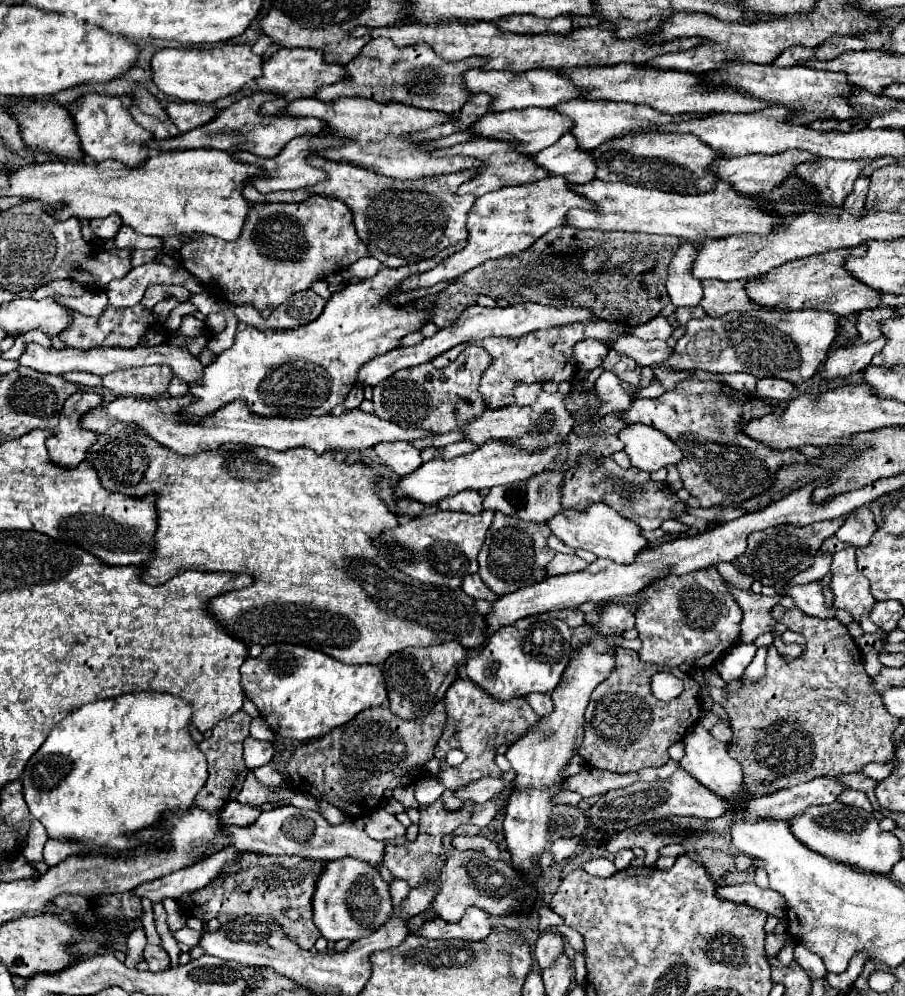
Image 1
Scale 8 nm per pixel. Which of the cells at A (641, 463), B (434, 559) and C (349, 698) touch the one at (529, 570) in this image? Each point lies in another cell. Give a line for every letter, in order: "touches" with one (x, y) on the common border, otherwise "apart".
A: apart
B: touches (483, 542)
C: apart

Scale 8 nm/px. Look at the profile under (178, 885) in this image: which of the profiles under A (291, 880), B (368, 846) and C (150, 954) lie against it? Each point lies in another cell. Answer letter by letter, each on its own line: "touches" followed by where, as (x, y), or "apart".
A: touches (212, 882)
B: touches (222, 849)
C: apart

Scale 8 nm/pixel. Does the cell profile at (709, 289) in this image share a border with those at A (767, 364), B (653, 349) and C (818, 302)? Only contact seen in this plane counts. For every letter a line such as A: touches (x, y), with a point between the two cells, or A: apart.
A: touches (736, 311)
B: apart
C: touches (751, 298)

